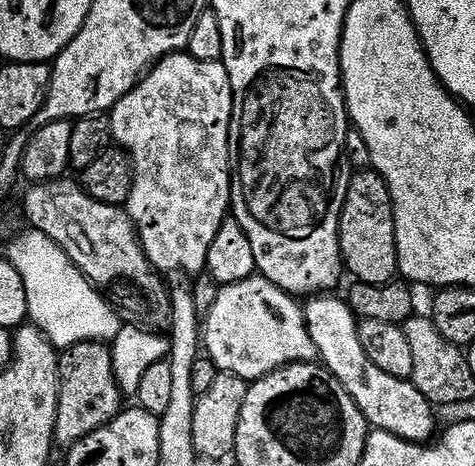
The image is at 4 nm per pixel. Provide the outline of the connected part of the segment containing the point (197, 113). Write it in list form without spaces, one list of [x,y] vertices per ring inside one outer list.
[[[186,52],[166,54],[141,74],[140,79],[112,105],[107,111],[112,129],[112,141],[119,149],[125,151],[132,163],[132,183],[126,203],[126,213],[136,230],[140,247],[144,250],[146,260],[157,272],[164,270],[185,270],[188,276],[195,276],[204,270],[206,248],[210,248],[210,240],[214,240],[215,233],[230,214],[230,199],[232,196],[232,179],[228,169],[228,133],[230,132],[230,116],[232,115],[232,93],[230,92],[230,76],[226,72],[224,63],[214,60],[198,60]]]

